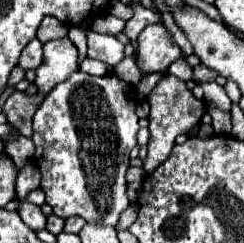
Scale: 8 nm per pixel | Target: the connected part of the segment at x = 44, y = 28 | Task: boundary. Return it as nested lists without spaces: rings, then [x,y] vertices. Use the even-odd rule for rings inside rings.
[[[47,16],[43,18],[39,30],[37,30],[37,38],[41,38],[41,42],[49,42],[49,40],[55,40],[55,38],[65,38],[67,36],[67,26],[61,24],[59,20],[55,20],[53,16]]]

